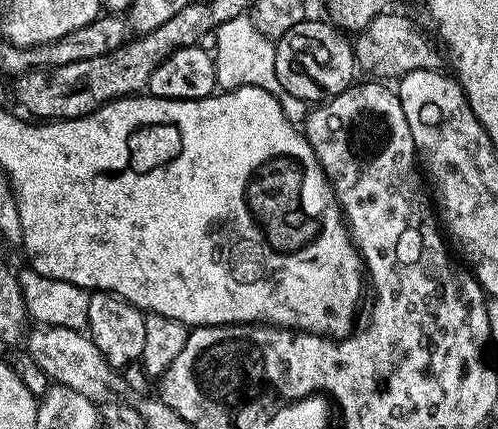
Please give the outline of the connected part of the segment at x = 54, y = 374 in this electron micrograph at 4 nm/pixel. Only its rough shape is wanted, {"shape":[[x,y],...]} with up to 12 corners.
{"shape":[[36,325],[26,350],[98,405],[128,387],[84,331]]}

